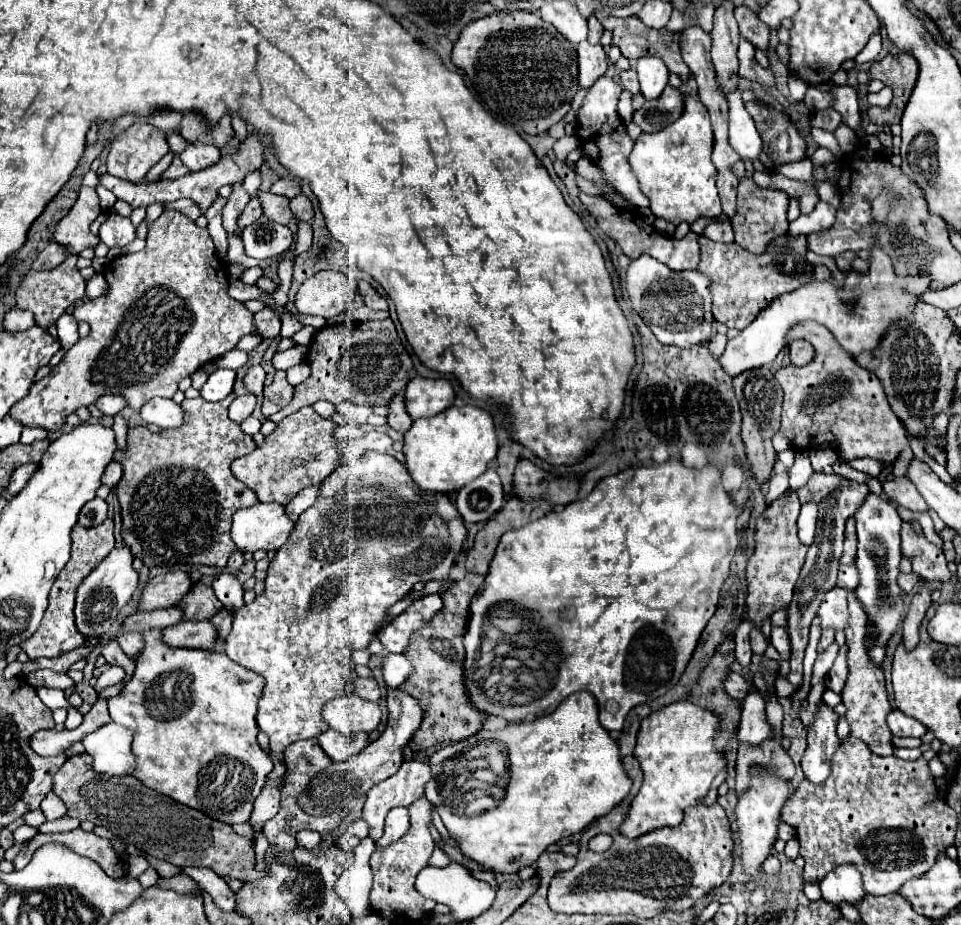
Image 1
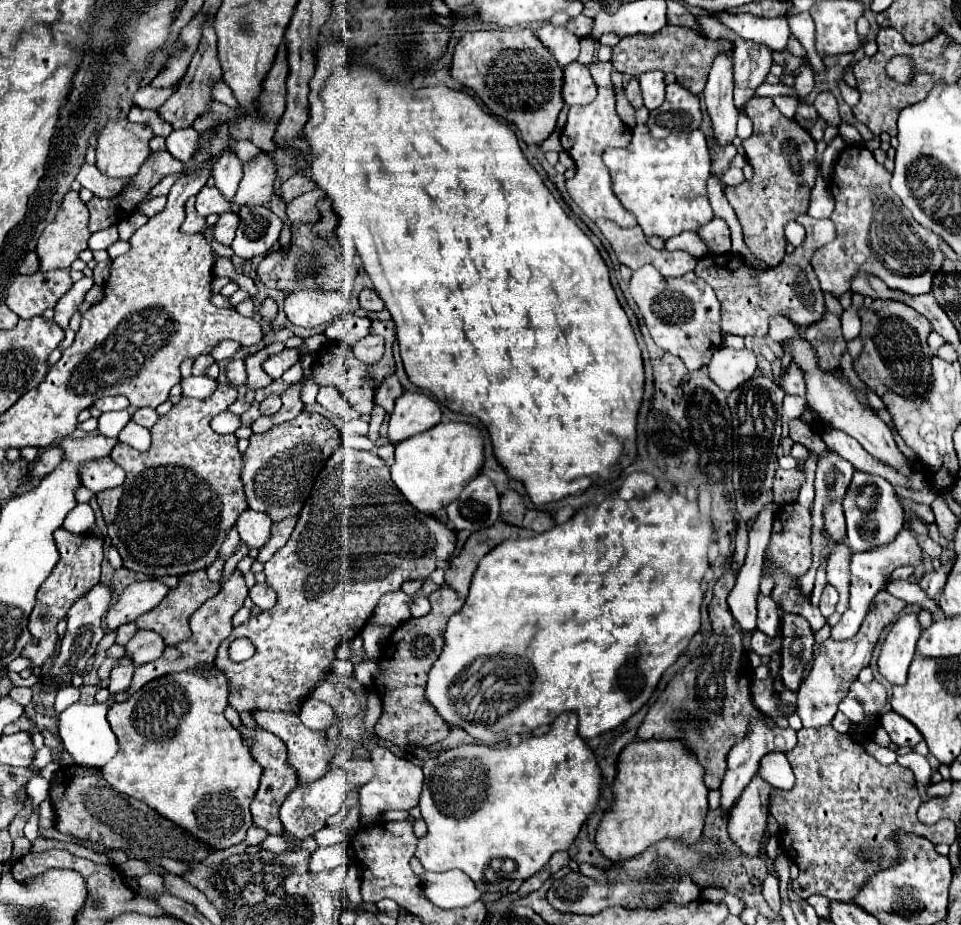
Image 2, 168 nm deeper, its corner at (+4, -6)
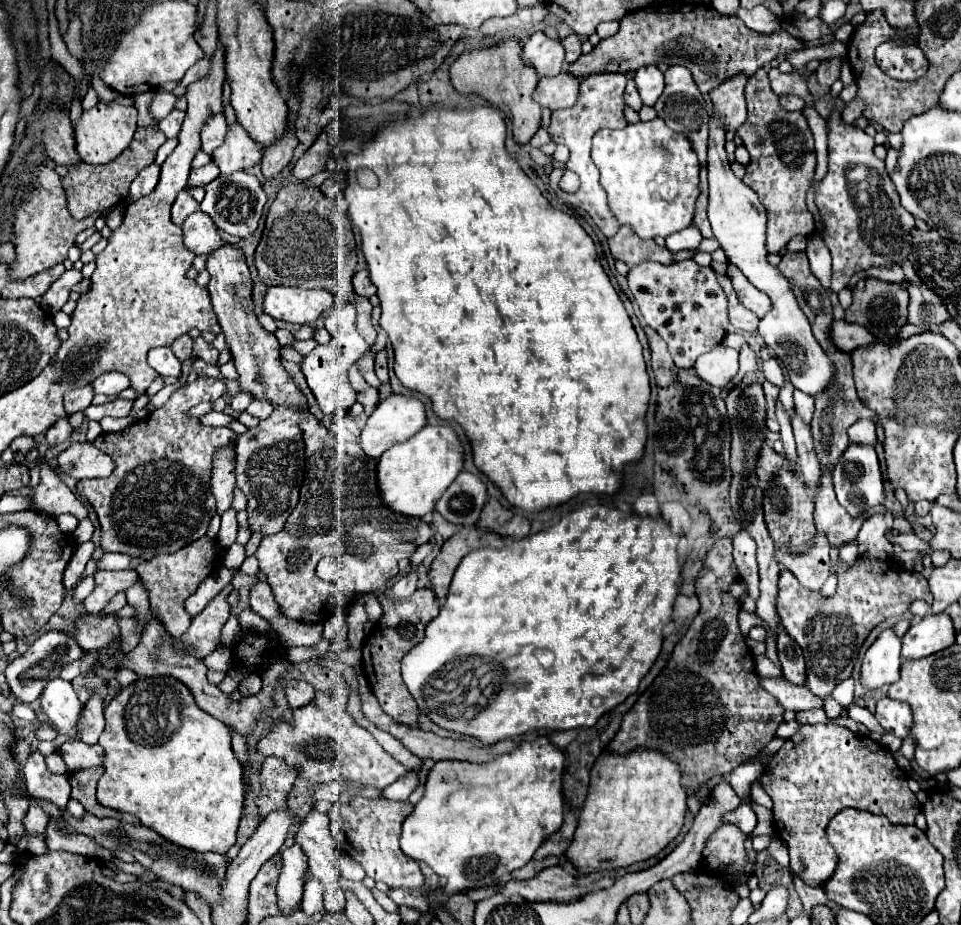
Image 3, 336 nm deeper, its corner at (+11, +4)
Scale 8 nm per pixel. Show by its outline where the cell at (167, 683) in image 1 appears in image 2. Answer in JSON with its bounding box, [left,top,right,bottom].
[101,664,261,850]

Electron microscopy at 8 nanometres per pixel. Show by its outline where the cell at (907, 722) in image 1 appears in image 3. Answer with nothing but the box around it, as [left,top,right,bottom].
[876,698,912,738]

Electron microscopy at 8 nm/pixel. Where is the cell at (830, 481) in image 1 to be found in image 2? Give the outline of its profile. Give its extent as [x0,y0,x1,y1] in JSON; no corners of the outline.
[773,470,805,504]

